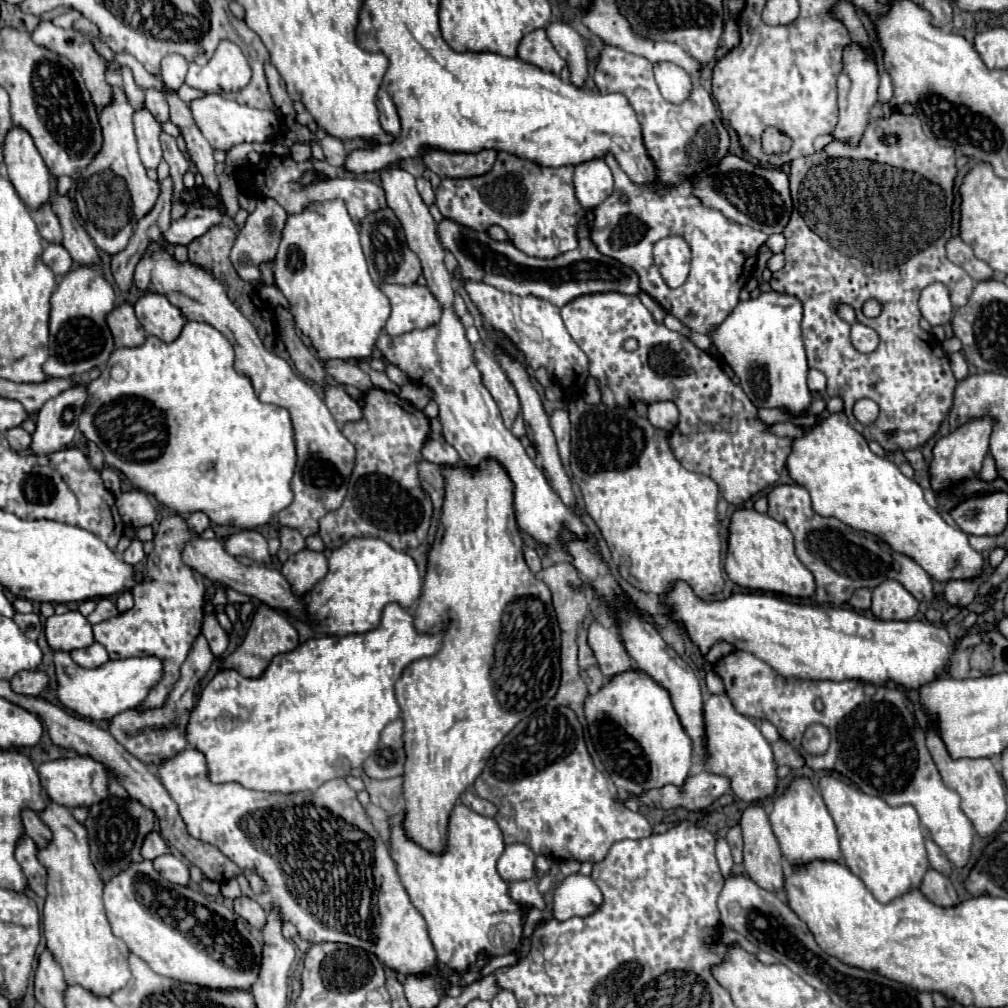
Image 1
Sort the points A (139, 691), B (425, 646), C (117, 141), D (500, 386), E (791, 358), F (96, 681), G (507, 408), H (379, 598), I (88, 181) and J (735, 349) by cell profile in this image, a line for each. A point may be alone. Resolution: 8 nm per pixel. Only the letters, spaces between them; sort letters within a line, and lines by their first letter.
A F
B
C I
D G
E J
H

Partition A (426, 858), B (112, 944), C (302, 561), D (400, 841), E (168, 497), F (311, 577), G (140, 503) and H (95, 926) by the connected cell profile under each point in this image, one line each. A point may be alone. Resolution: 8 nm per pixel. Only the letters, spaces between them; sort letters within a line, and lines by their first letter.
A D
B H
C F
E
G

